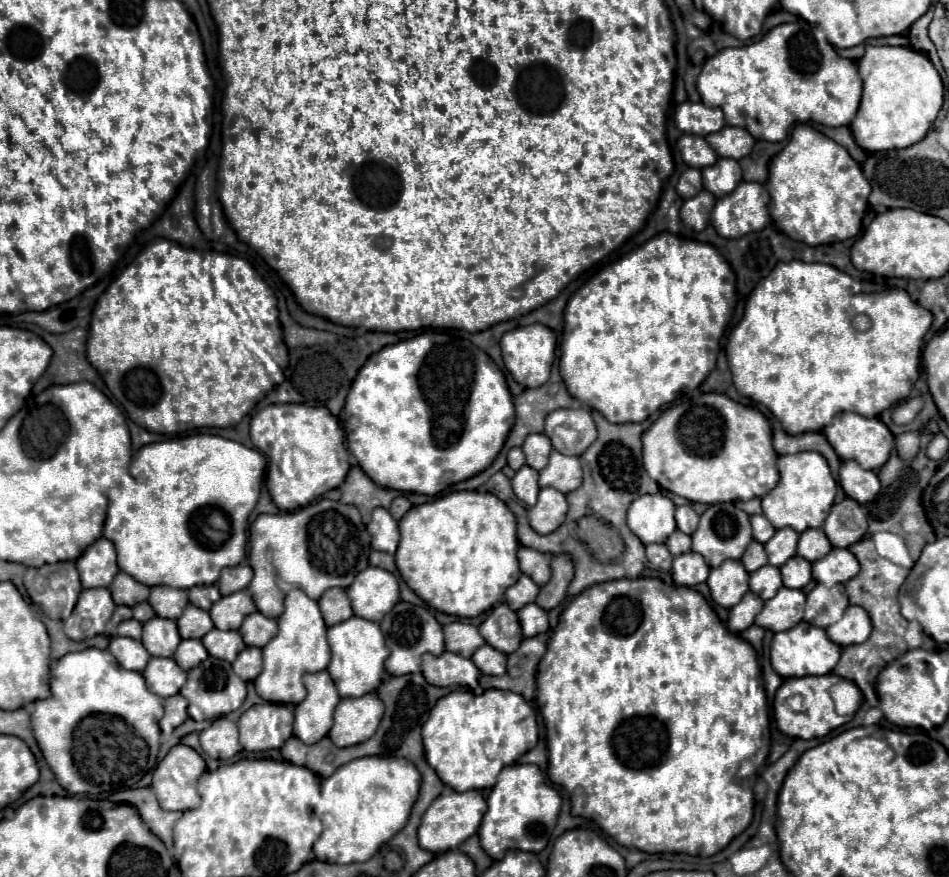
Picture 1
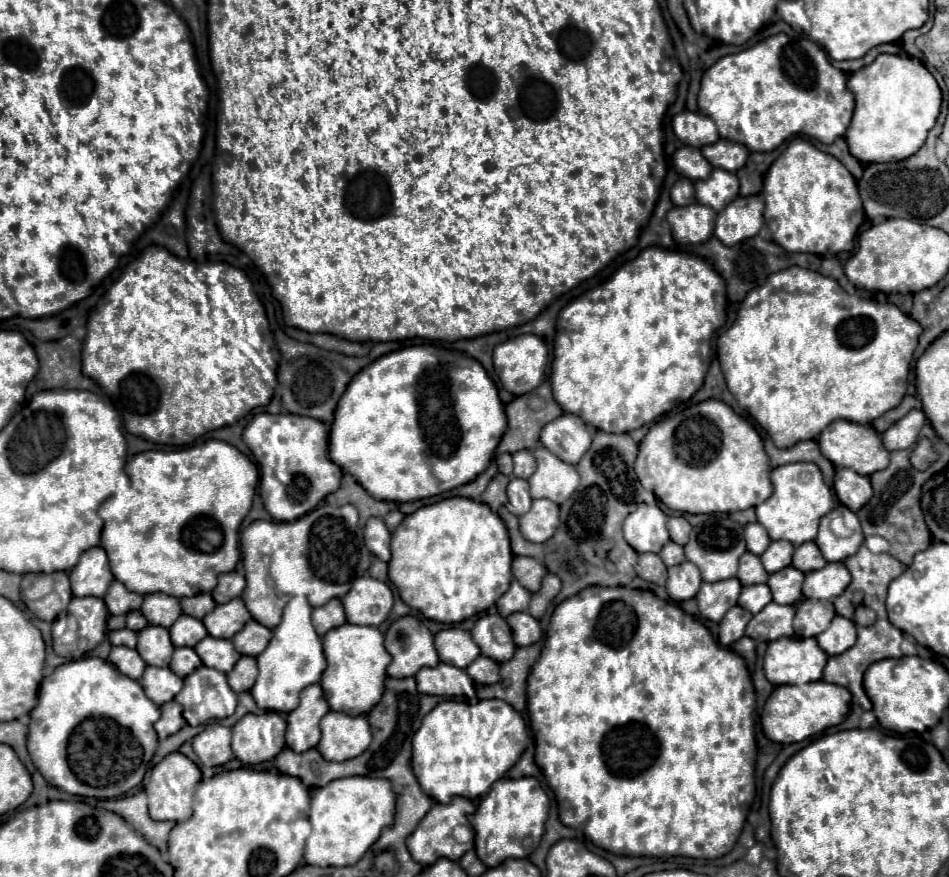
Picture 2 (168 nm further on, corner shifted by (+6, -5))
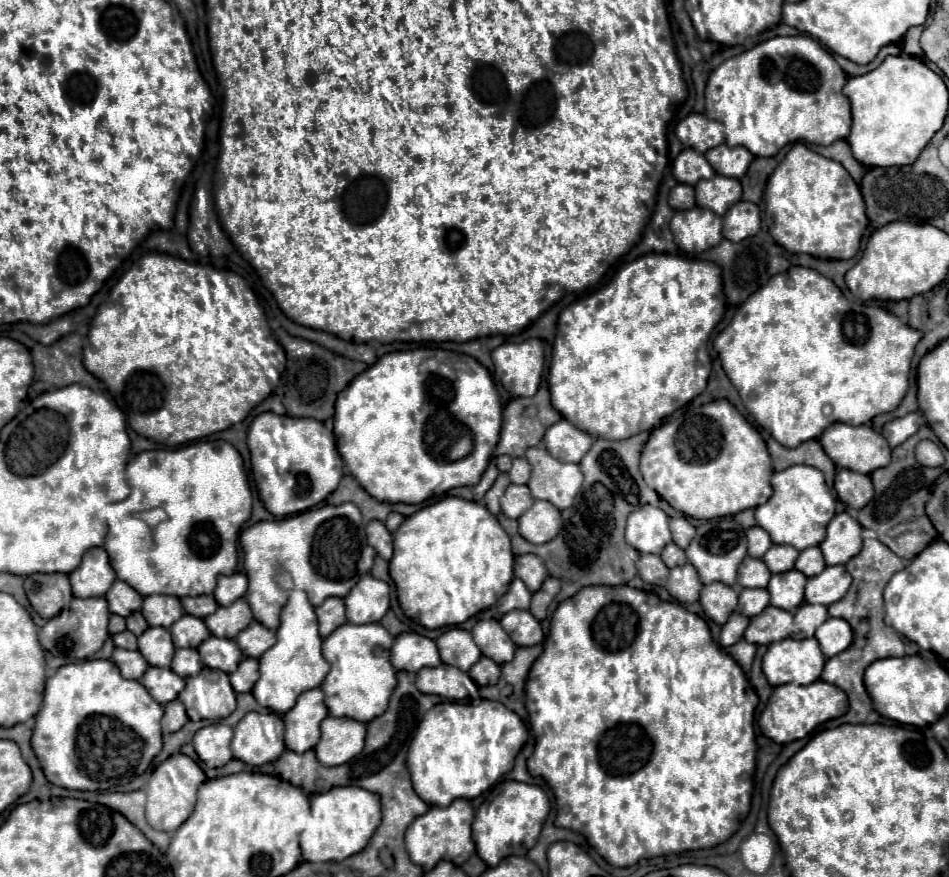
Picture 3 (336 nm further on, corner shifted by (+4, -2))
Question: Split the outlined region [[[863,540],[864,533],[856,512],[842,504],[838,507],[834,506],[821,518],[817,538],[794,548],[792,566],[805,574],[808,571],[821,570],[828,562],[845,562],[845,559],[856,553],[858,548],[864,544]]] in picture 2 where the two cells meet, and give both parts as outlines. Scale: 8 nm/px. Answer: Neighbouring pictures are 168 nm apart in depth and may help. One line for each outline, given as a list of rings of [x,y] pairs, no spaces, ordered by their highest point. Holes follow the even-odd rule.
[[[841,504],[821,518],[814,540],[827,562],[845,562],[864,544],[864,533],[856,512]]]
[[[815,540],[806,541],[794,548],[792,566],[804,574],[808,571],[821,570],[826,563],[828,562],[824,559]]]

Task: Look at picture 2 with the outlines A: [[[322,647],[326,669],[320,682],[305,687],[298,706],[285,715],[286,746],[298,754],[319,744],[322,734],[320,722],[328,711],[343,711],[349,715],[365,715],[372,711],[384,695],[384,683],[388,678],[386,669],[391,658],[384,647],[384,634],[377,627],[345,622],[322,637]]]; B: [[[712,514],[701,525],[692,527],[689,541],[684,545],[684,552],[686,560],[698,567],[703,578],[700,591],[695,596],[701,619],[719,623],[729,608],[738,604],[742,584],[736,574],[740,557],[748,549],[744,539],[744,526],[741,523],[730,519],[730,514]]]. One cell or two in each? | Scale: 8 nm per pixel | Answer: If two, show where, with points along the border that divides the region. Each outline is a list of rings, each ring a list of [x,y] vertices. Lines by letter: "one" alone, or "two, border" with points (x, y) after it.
A: two, border (320, 682), (325, 700), (330, 709)
B: two, border (735, 576), (723, 578), (719, 581), (703, 582)

